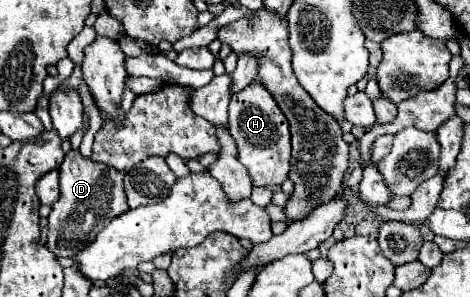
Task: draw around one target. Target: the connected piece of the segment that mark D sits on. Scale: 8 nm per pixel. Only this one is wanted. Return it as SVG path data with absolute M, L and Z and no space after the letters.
M70 149L60 167L60 199L54 203L48 217L48 249L56 257L76 257L96 237L96 229L102 229L106 221L128 211L122 191L124 171L106 163L96 163L84 157L78 149Z

